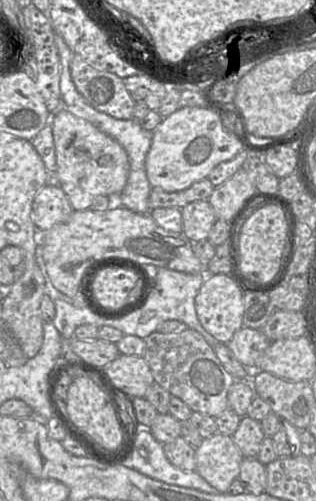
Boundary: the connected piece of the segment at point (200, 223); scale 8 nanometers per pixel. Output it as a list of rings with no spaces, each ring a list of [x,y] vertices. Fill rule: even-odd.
[[[196,200],[181,208],[183,233],[191,240],[208,239],[216,213],[208,200]]]

